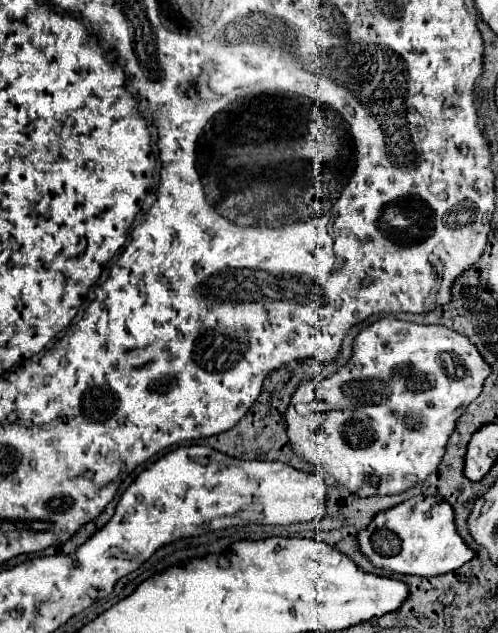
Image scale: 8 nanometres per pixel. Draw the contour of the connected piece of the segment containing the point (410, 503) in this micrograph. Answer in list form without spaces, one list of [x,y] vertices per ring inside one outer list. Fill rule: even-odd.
[[[413,496],[399,506],[379,512],[367,530],[361,530],[359,536],[361,552],[371,560],[373,566],[385,568],[397,574],[415,574],[415,576],[441,576],[461,568],[465,562],[473,560],[477,554],[465,544],[457,534],[453,506],[441,496]],[[389,530],[399,538],[399,552],[379,554],[373,548],[373,534]]]

